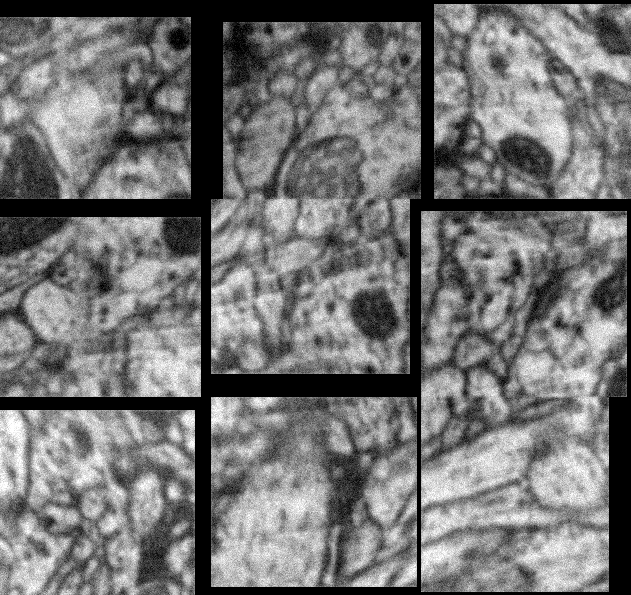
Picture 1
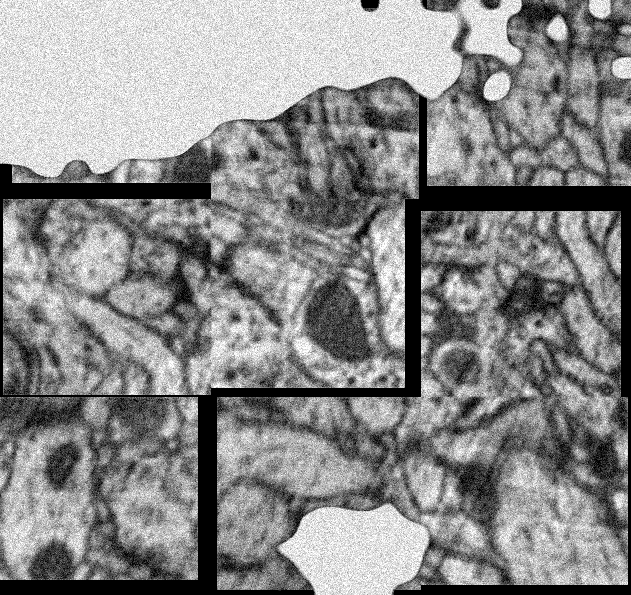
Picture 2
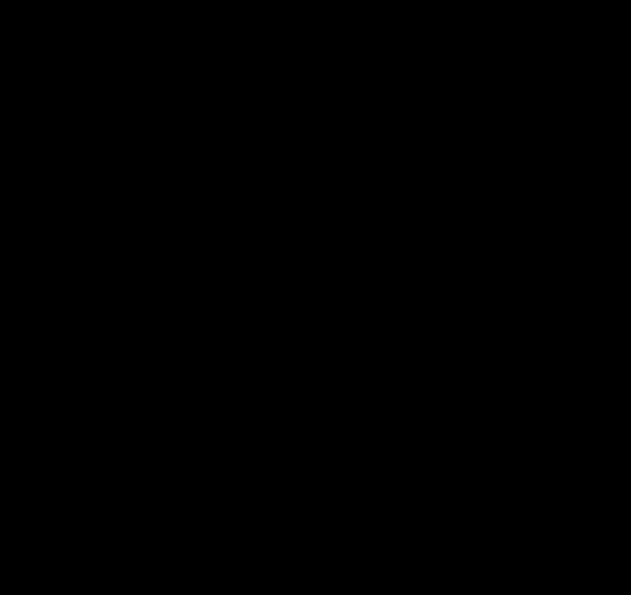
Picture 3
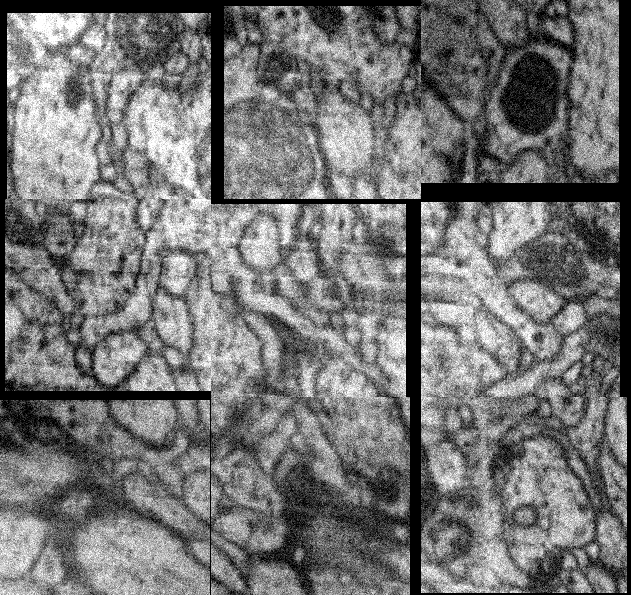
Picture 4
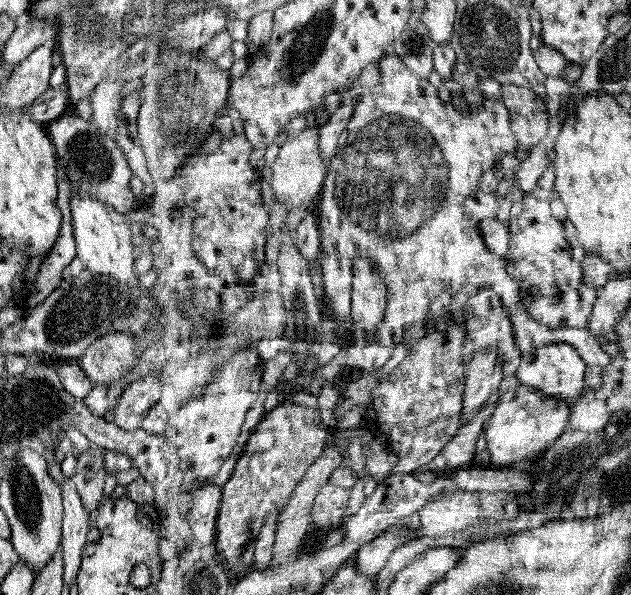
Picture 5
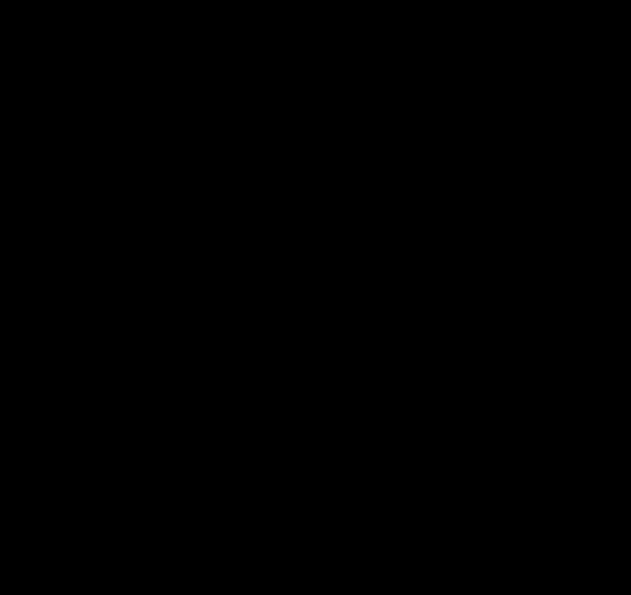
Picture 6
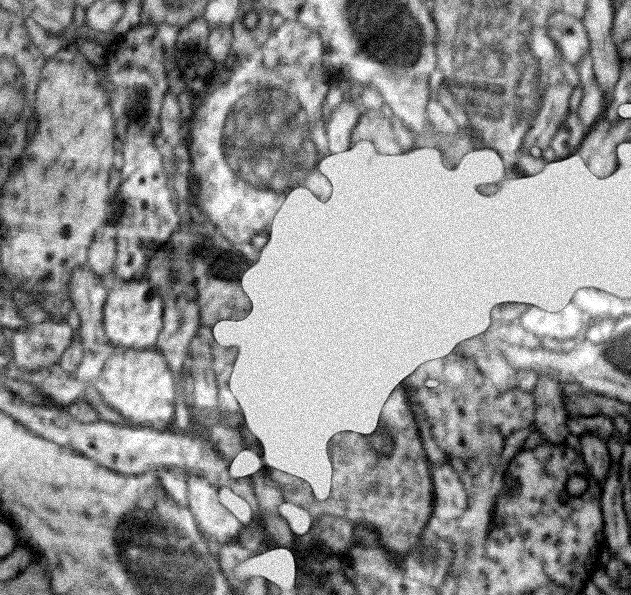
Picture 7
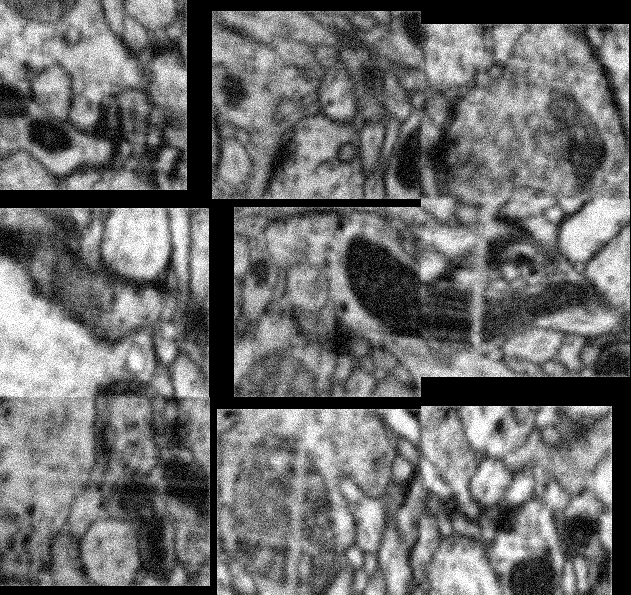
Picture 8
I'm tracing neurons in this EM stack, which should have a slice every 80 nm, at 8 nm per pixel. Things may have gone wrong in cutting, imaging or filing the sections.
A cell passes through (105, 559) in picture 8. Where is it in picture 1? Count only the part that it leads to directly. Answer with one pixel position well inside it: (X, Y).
(486, 393)

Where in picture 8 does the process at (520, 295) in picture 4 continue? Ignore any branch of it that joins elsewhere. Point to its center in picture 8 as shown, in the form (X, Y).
(538, 344)

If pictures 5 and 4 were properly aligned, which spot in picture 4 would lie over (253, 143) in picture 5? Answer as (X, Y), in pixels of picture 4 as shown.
(396, 110)

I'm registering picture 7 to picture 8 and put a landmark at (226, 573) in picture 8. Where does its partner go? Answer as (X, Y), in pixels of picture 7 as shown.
(447, 117)

